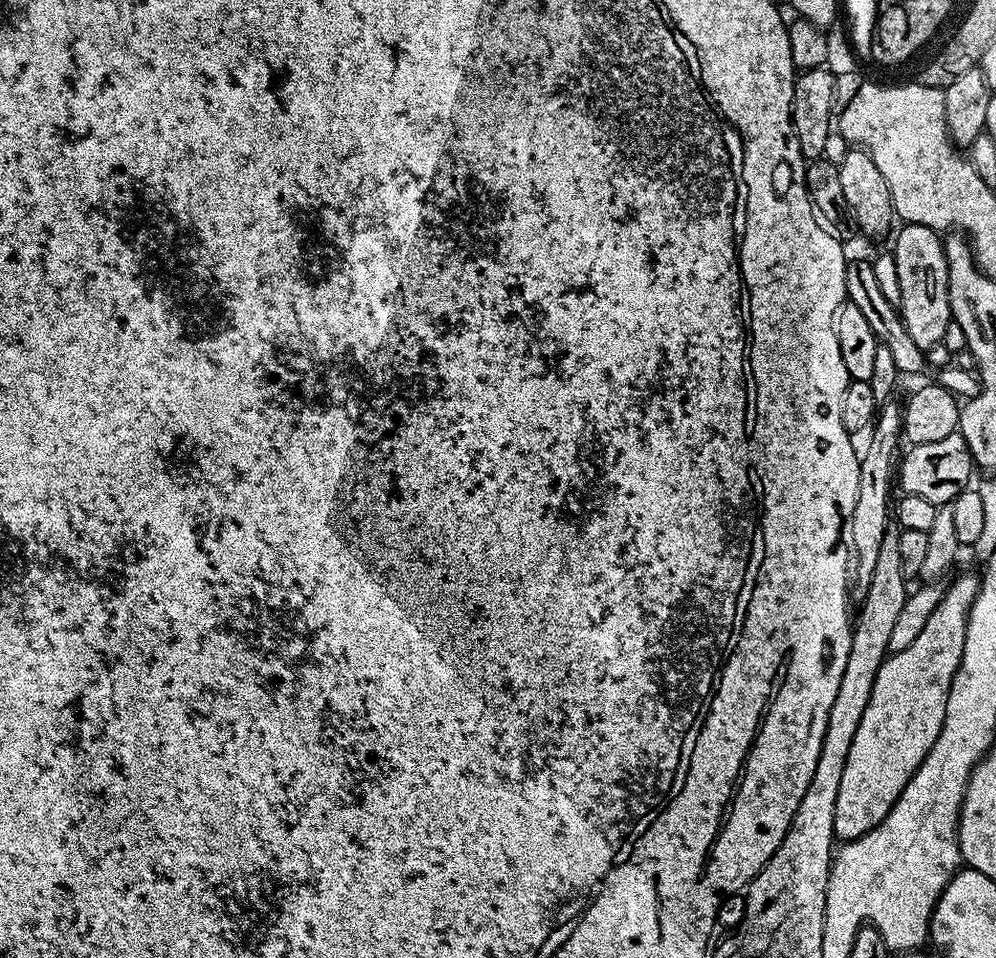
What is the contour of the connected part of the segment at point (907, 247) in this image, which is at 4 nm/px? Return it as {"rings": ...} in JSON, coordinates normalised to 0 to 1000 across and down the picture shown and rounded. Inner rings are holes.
{"rings":[[[908,234],[905,239],[899,243],[900,256],[894,259],[898,278],[902,278],[902,303],[906,303],[902,325],[918,361],[931,365],[949,358],[952,338],[954,342],[957,337],[948,251],[934,236]]]}

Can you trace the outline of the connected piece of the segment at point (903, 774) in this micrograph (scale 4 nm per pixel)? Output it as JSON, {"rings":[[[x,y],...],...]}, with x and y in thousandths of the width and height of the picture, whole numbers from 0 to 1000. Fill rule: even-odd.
{"rings":[[[983,600],[964,601],[956,611],[953,609],[926,662],[910,678],[895,682],[882,699],[873,737],[865,745],[857,775],[853,775],[853,787],[849,787],[845,816],[841,819],[841,837],[837,840],[840,878],[859,877],[878,866],[894,850],[898,837],[902,837],[906,825],[910,825],[914,812],[926,800],[934,779],[938,779],[950,749],[954,716],[966,691],[972,642],[984,606]]]}

